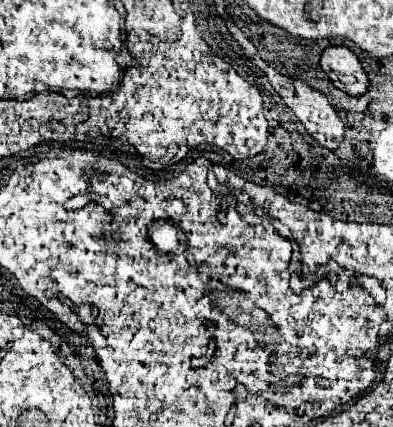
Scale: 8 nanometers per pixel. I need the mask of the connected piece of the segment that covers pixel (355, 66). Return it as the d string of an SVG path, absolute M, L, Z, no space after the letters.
M330 45L320 57L322 71L330 81L348 95L362 95L368 87L366 71L362 69L358 57L344 45Z

